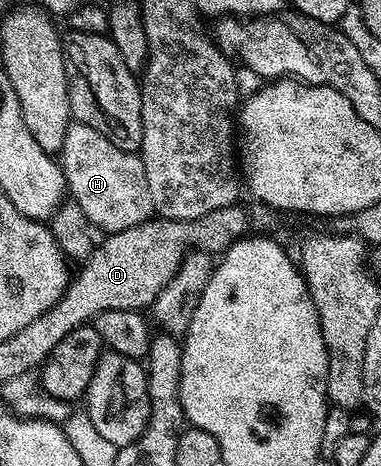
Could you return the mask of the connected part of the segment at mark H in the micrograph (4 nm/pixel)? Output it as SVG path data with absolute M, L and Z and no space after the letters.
M79 123L69 125L66 143L59 151L58 160L64 171L71 200L75 201L78 207L82 207L82 211L86 211L86 219L97 230L104 229L105 234L126 231L153 216L154 210L150 199L150 187L146 183L143 157L122 151L122 147L114 147L114 143L110 143L106 135L94 131L94 127L86 127Z

